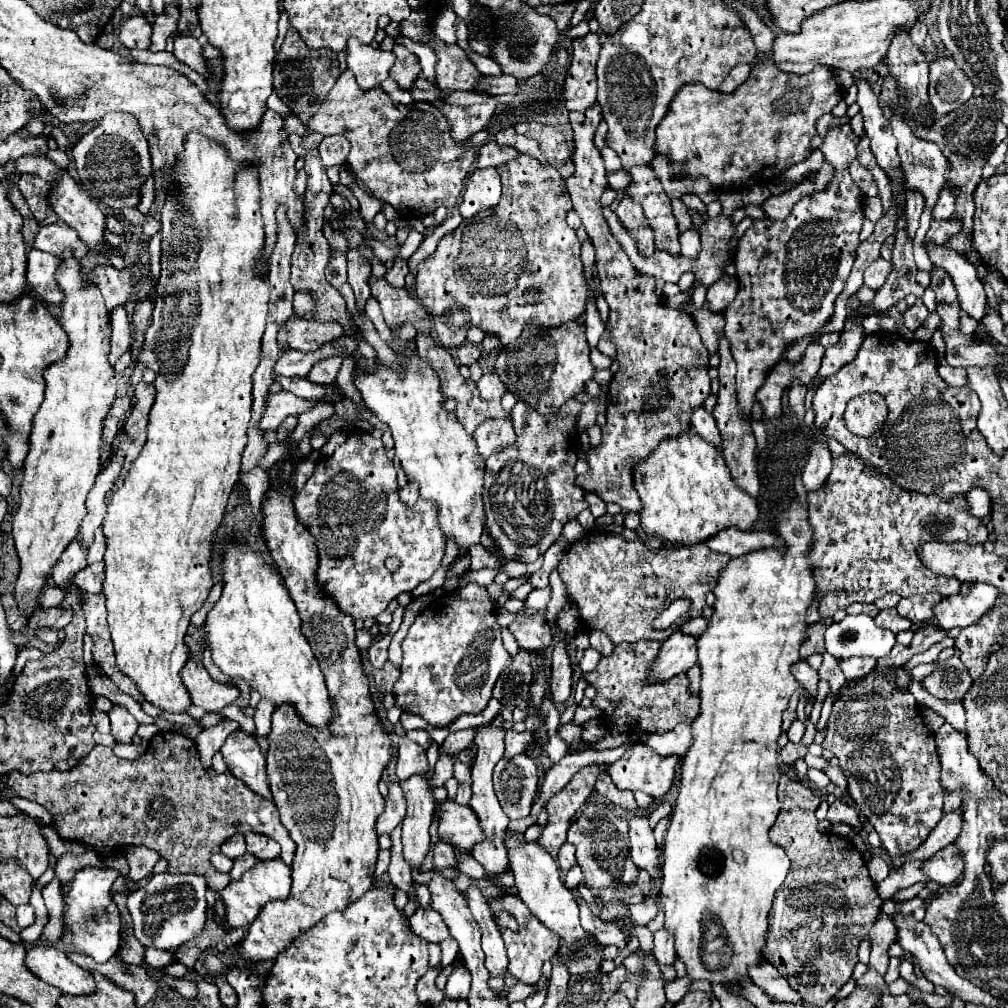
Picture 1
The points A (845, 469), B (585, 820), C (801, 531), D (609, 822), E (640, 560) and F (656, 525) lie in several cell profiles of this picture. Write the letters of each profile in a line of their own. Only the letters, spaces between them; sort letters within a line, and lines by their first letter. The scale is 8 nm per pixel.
A
B D
C
E
F

